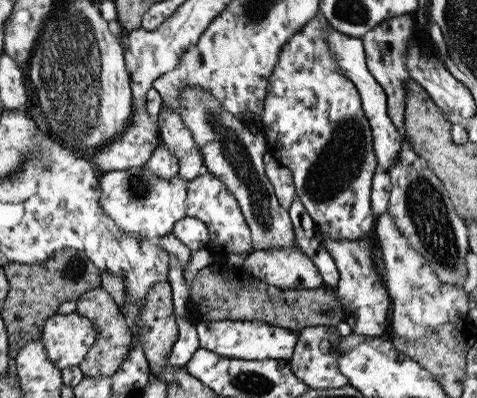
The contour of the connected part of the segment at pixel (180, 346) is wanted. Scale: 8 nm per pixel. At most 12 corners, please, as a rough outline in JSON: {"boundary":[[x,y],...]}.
{"boundary":[[177,318],[167,366],[185,366],[201,348],[193,320]]}

